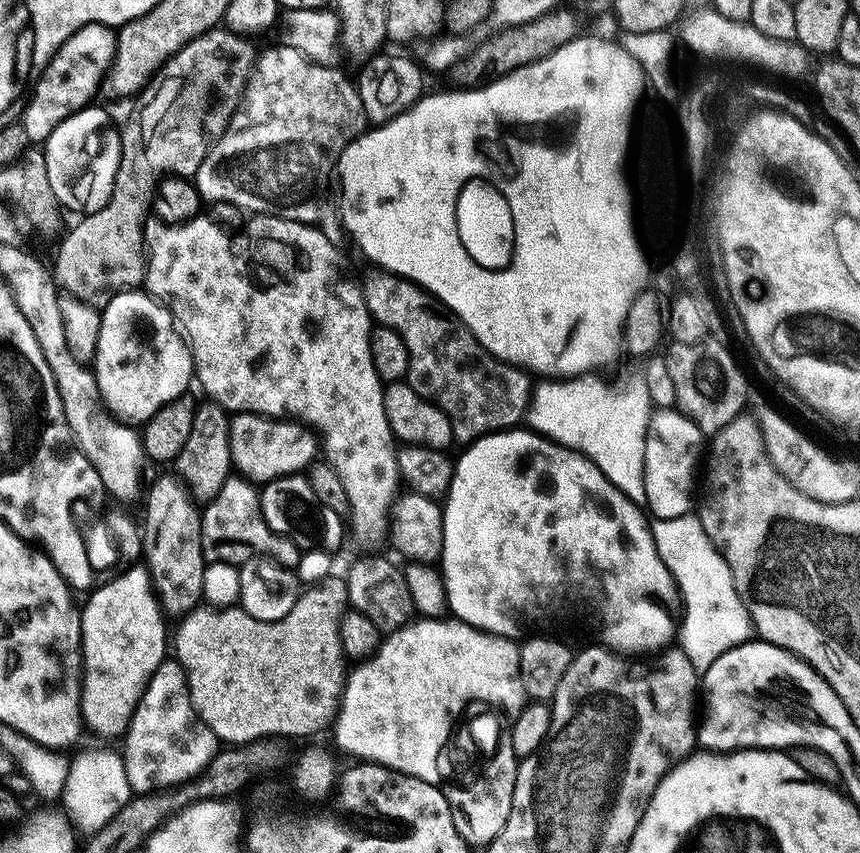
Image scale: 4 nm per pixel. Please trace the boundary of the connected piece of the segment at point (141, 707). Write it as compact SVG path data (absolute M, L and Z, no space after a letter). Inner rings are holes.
M165 658L154 670L138 706L134 710L134 718L127 732L122 737L122 755L126 766L126 778L130 778L133 793L143 794L157 790L167 790L184 784L198 776L209 762L215 758L218 751L218 741L210 726L203 723L196 715L196 707L192 704L188 689L188 676L184 667L175 658Z

